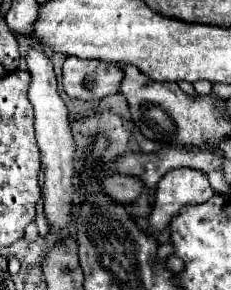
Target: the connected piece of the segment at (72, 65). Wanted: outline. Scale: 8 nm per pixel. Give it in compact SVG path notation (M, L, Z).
M68 57L62 71L64 91L70 99L80 101L100 101L106 95L114 95L122 81L122 69L118 65L98 59Z

